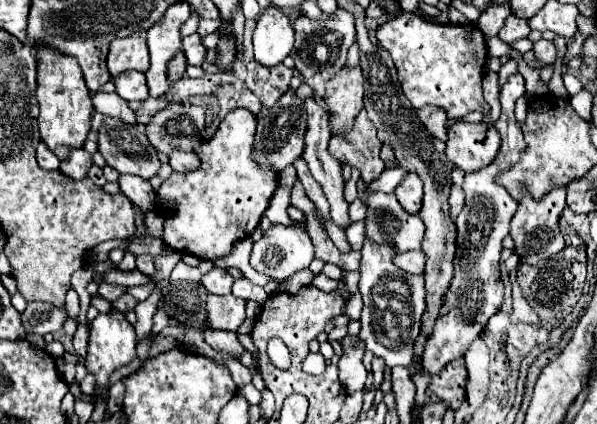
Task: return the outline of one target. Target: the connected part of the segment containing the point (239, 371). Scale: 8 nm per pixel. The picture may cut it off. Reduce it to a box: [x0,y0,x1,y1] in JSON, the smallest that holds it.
[213,358,252,387]

